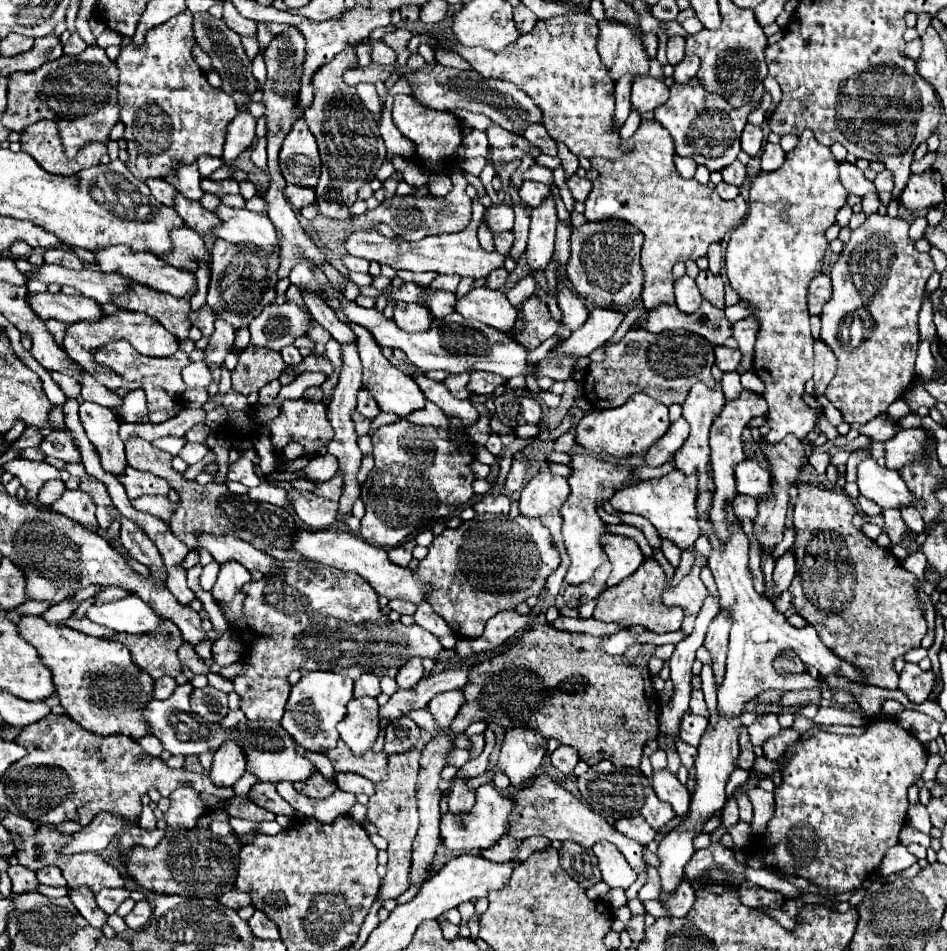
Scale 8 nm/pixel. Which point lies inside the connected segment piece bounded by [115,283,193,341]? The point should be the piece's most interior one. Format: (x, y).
(172, 313)

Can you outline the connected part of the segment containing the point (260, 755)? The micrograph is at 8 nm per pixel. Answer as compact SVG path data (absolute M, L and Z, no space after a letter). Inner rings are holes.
M247 721L247 723L237 723L233 727L235 731L235 741L239 741L239 747L245 753L247 759L247 767L245 771L253 773L259 781L263 783L281 783L281 781L289 781L289 783L297 783L297 781L307 781L317 767L305 759L303 755L299 755L295 751L293 739L291 735L287 735L287 731L275 723L275 721Z

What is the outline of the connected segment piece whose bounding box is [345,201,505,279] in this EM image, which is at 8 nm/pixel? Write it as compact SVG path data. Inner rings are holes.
M479 201L475 203L475 215L471 219L471 223L459 231L459 233L451 233L451 235L435 235L435 237L425 237L417 243L407 243L403 239L399 241L391 241L387 237L383 237L379 231L371 229L371 231L355 231L349 235L345 249L349 255L353 257L361 257L367 261L377 261L377 263L387 263L393 269L407 269L407 271L435 271L435 273L443 273L443 275L461 275L461 277L473 277L473 279L481 279L487 277L491 271L503 267L505 257L499 253L489 253L485 251L479 241L477 241L477 227L483 219L485 207Z

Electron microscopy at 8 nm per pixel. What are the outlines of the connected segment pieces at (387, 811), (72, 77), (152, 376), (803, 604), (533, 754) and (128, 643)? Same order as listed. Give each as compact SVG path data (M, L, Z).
M411 749L401 755L389 755L389 781L379 783L375 795L371 795L367 805L367 819L377 827L377 833L387 839L389 847L389 863L387 875L381 881L379 901L395 899L409 887L409 869L411 869L411 843L415 839L419 827L419 813L417 813L417 799L415 799L415 785L419 775L419 757L421 751Z
M89 45L81 55L63 55L29 73L13 73L7 85L7 111L1 123L11 131L51 119L57 123L67 159L75 159L87 143L107 143L113 125L119 121L117 101L119 69L99 45Z
M113 341L113 343L103 345L97 351L97 363L111 367L115 373L123 375L127 381L149 383L153 387L159 387L165 393L169 393L171 397L181 397L185 391L185 385L181 379L181 369L189 365L189 359L187 359L187 353L181 349L175 351L171 357L147 357L147 355L141 355L139 351L135 351L127 341Z
M811 483L797 485L799 495L795 501L793 529L795 529L795 579L791 581L789 593L793 595L795 613L799 613L809 625L813 625L821 641L837 653L841 659L857 665L867 681L881 689L897 689L899 673L893 669L893 661L911 649L921 645L927 633L925 617L915 599L913 573L907 573L891 551L881 549L875 541L867 539L861 529L853 527L851 519L857 513L855 503L849 495L837 489L821 489Z
M505 729L499 761L492 770L468 779L467 787L475 790L481 784L492 781L498 772L507 773L513 787L521 787L537 775L537 769L545 753L547 739L537 729Z
M165 621L163 629L157 629L155 633L115 633L111 639L123 643L131 651L135 665L139 665L139 669L143 669L153 679L159 679L163 675L177 677L183 671L183 665L177 657L177 649L183 645L183 637L177 625L171 621Z

